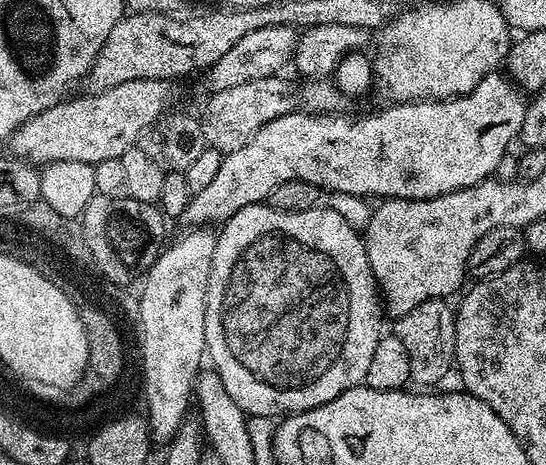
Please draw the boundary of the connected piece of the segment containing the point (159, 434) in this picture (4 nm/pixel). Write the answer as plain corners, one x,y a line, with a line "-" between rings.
192,228
187,231
176,243
165,245
161,249
160,255
154,260
154,266
150,267
145,274
145,287
142,288
145,304
140,309
140,313
144,315
144,325
138,328
138,349
139,361
142,363
142,398
144,394
144,402
148,405
146,417
148,419
148,430
152,434
152,441
156,444
167,444
176,437
178,428
186,420
189,415
191,402
193,401
193,392
196,385
198,375
201,373
202,367
206,362
206,296
208,295
208,285
210,284
210,268
212,267
212,257
214,256
214,248
216,247
216,234
208,228

